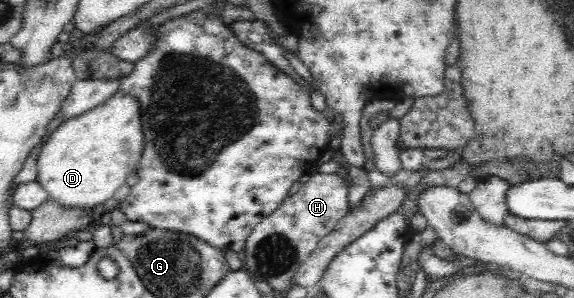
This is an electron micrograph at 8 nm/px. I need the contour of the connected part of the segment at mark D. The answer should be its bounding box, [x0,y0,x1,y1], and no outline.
[36,94,143,209]

